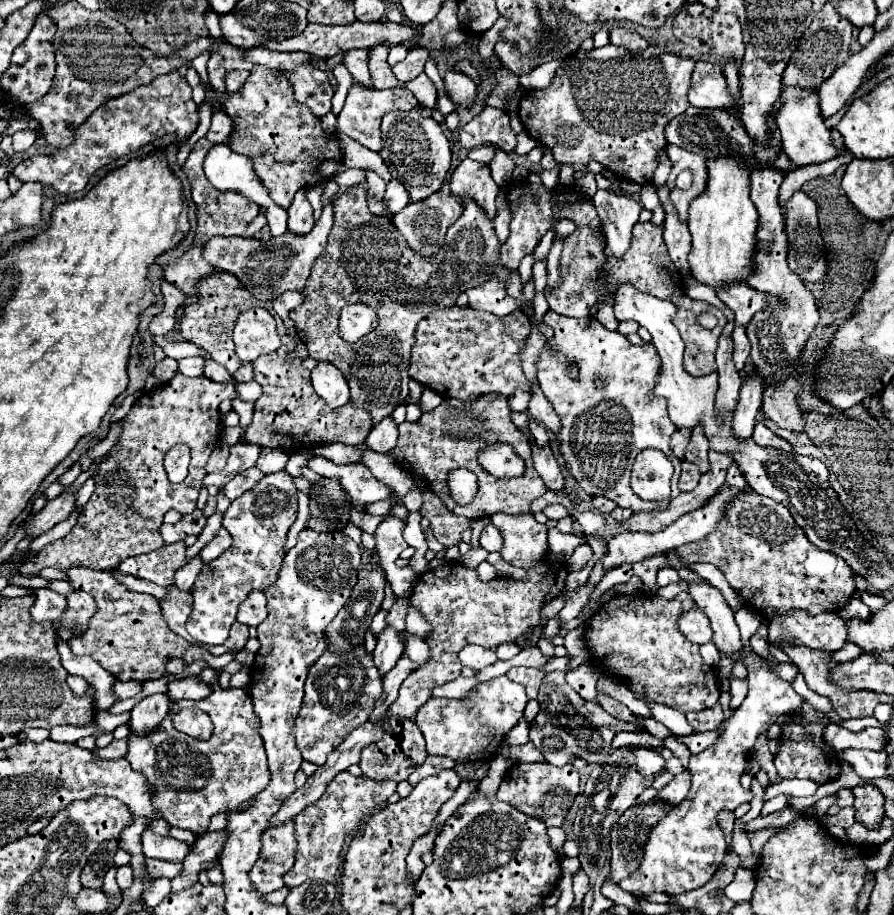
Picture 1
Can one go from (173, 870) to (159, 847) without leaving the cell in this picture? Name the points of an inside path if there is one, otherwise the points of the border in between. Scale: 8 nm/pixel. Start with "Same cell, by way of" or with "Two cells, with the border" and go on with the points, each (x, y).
Two cells, with the border (146, 857), (158, 860), (169, 860), (173, 863), (182, 863)

